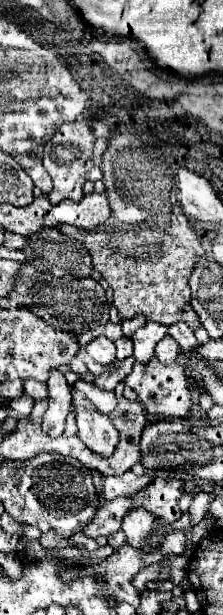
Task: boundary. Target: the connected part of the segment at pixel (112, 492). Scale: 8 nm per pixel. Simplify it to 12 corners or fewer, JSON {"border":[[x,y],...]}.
{"border":[[132,470],[104,478],[104,498],[134,496],[151,483]]}

